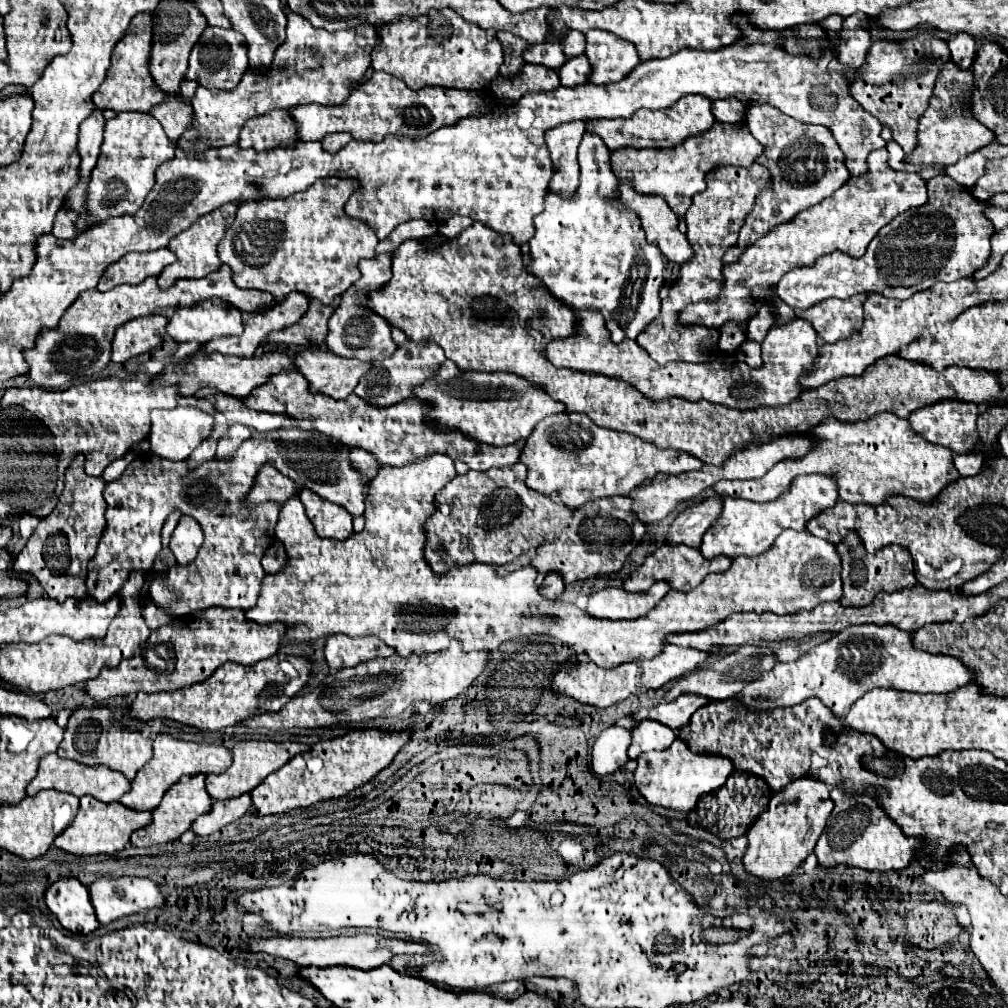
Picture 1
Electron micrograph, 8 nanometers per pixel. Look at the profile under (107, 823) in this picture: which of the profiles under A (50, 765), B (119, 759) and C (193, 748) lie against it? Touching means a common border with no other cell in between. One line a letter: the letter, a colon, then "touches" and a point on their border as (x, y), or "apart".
A: touches (99, 799)
B: apart
C: touches (134, 808)

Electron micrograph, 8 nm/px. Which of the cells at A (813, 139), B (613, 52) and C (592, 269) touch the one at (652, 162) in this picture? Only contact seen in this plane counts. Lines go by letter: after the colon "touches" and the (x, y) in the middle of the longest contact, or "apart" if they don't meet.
A: touches (755, 138)
B: apart
C: touches (611, 165)

